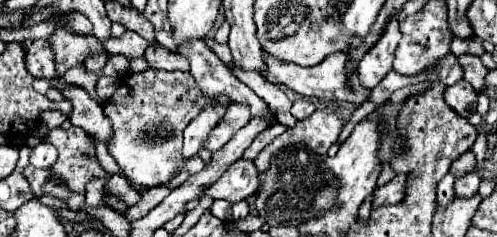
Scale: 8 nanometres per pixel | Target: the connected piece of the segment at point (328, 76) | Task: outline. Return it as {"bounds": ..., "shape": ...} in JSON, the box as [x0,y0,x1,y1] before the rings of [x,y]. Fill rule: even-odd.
{"bounds":[261,53,369,105],"shape":[[[263,53],[263,61],[267,65],[265,73],[261,73],[267,81],[271,83],[279,83],[279,85],[285,85],[289,89],[293,89],[295,93],[303,95],[303,97],[317,97],[317,99],[329,99],[329,101],[349,101],[349,103],[355,103],[355,105],[361,105],[367,97],[369,97],[369,91],[363,89],[359,85],[359,79],[357,79],[357,73],[353,75],[353,89],[347,87],[347,67],[345,63],[349,61],[349,55],[347,53],[333,53],[329,57],[325,57],[319,65],[315,67],[299,67],[299,65],[289,65],[285,61],[277,61],[275,57],[267,57],[267,53]]]}

